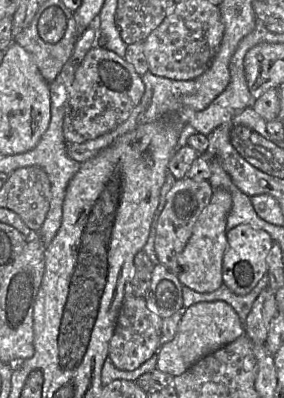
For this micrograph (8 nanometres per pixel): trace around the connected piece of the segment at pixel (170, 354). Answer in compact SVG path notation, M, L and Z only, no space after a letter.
M225 301L198 302L188 307L179 323L175 337L161 345L156 368L178 376L198 360L245 334L244 325L234 308Z

